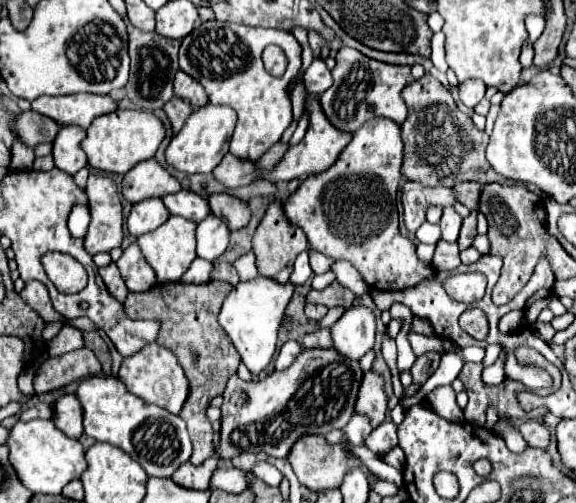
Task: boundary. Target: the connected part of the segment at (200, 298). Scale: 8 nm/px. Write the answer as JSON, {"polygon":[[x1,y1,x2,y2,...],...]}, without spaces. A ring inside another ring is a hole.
{"polygon":[[208,281,202,285,160,283,144,293,128,293,124,301,128,317,146,317,160,323,158,343,162,347,170,347,170,351,178,357,178,363,186,371,186,377,190,381,190,397,186,399,180,417,186,421,194,445,194,453,190,457,192,465,202,465,206,459,214,457,214,429,206,417,206,409,210,401,224,391,228,377,236,373,240,363,230,337,226,337,226,331,218,325,218,305,222,305,230,289,232,285,224,281]]}

